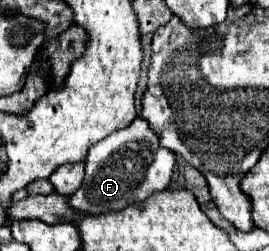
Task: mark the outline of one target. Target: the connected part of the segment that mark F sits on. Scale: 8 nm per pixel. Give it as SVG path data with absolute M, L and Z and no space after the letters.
M136 117L130 127L112 133L88 151L84 181L80 189L68 197L68 205L74 211L80 211L80 215L102 215L124 209L130 203L140 203L170 185L174 163L174 153L160 145L158 137L148 127L148 121Z

